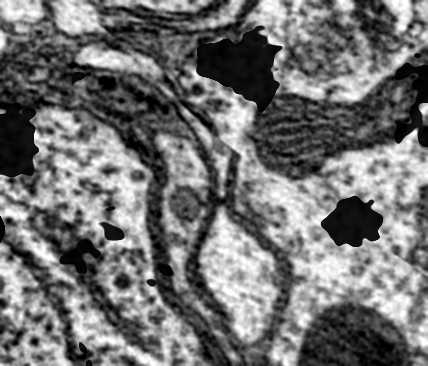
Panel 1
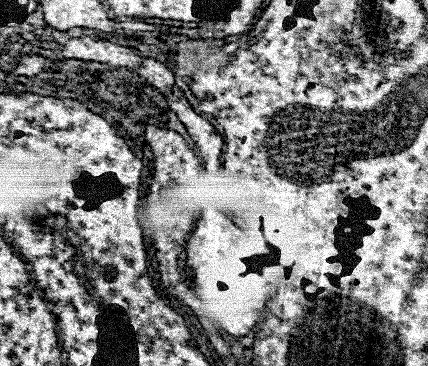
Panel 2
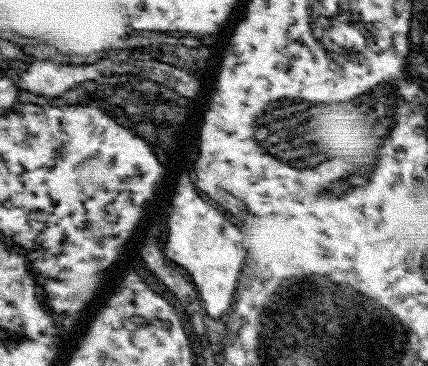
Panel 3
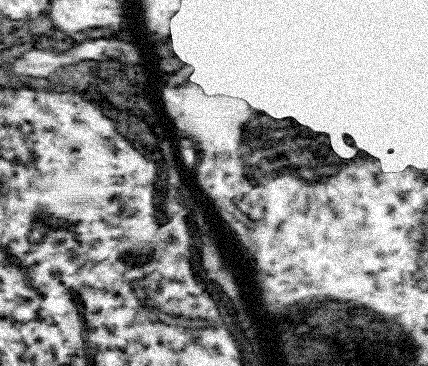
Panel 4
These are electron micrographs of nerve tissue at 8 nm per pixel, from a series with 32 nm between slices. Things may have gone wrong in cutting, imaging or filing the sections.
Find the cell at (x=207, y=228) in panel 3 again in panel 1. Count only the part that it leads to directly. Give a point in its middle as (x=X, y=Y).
(x=241, y=278)

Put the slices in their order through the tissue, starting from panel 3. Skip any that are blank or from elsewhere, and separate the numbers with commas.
3, 4, 2, 1

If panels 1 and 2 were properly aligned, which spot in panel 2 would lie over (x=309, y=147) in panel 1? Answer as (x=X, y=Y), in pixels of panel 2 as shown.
(x=320, y=155)

